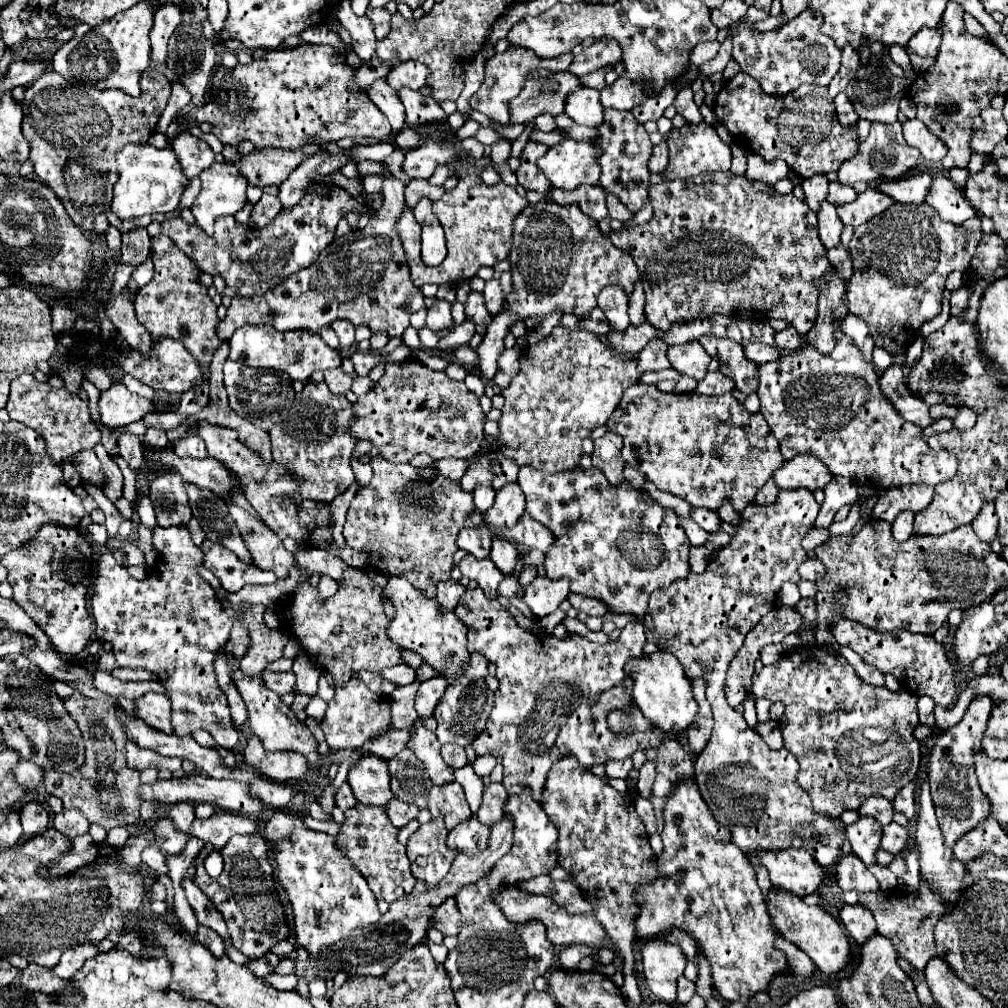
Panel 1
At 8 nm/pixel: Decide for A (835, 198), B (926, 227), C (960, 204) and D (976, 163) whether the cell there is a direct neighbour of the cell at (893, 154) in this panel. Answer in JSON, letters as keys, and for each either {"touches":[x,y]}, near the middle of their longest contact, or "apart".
{"A":{"touches":[843,183]},"B":"apart","C":"apart","D":"apart"}

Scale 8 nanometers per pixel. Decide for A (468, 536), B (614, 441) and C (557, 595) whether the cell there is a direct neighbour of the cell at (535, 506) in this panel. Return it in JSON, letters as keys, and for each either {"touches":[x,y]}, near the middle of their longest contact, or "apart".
{"A":"apart","B":{"touches":[606,478]},"C":{"touches":[561,577]}}

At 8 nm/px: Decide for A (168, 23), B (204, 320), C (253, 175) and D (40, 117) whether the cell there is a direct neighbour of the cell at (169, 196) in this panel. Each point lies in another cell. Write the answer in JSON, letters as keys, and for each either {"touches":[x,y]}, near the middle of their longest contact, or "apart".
{"A":"apart","B":"apart","C":"apart","D":{"touches":[118,170]}}

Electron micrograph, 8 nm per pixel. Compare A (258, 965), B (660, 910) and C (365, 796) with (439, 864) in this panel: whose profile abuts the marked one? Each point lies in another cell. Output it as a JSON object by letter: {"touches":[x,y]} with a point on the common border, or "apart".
{"A":"apart","B":"apart","C":"apart"}

